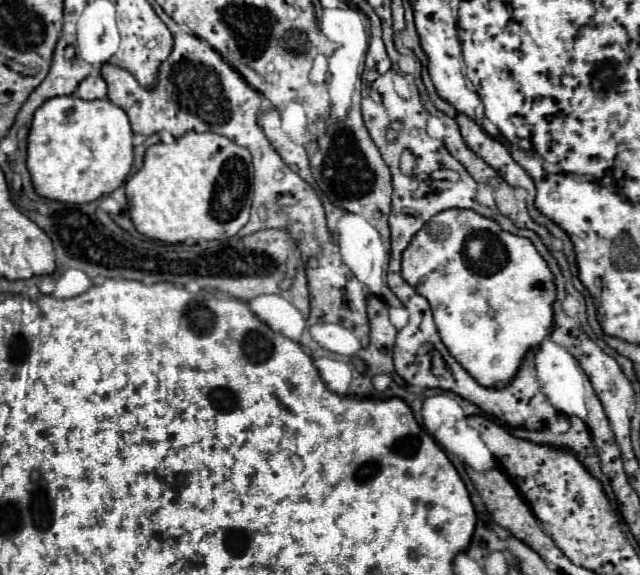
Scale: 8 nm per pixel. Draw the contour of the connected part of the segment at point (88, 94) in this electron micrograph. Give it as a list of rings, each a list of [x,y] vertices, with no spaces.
[[[88,76],[76,90],[76,96],[82,100],[96,100],[106,98],[106,82],[100,76]]]

